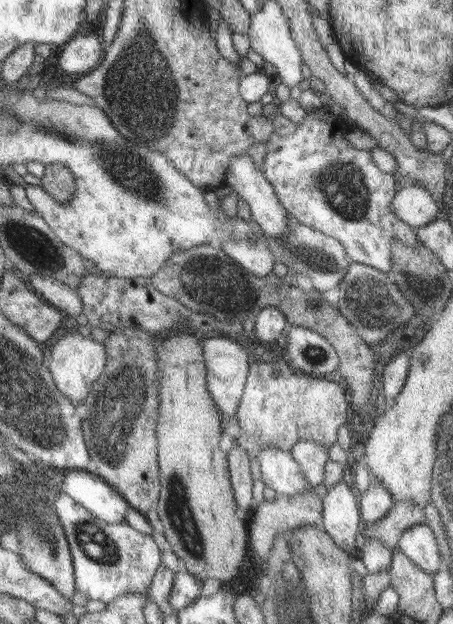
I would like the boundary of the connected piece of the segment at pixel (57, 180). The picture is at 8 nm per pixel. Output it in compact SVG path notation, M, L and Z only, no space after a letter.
M63 164L45 165L45 174L40 182L41 187L58 203L68 203L76 193L75 176Z

